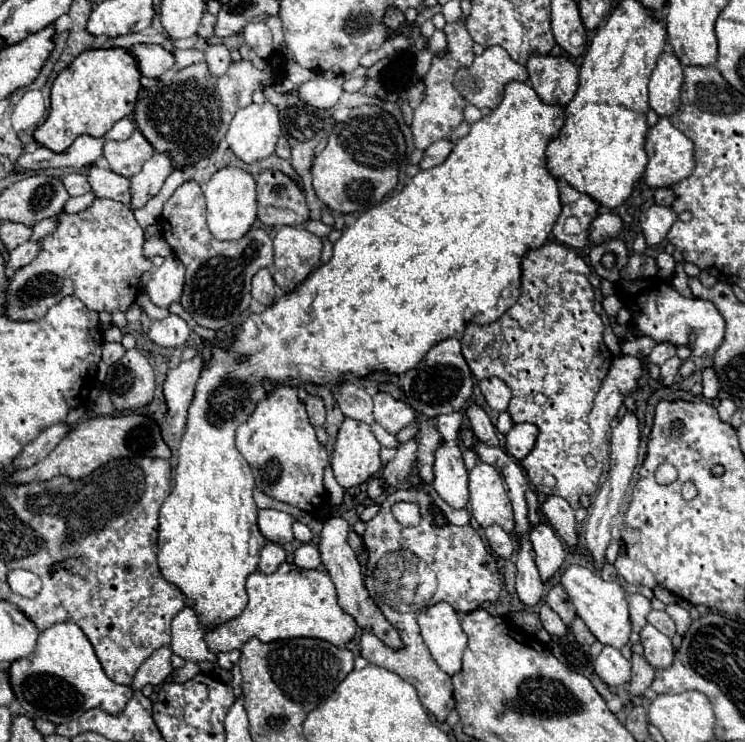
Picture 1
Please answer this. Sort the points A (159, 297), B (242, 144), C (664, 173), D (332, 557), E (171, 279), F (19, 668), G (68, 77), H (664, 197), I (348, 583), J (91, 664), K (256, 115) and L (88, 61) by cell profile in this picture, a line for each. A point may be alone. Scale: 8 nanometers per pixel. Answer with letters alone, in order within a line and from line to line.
A E
B K
C
D I
F J
G L
H

